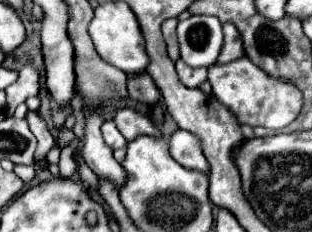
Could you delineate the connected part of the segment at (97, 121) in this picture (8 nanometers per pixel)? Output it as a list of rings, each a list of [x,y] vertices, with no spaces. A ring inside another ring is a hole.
[[[88,112],[82,158],[100,180],[108,180],[116,190],[120,190],[126,184],[126,172],[124,166],[112,156],[112,148],[108,148],[100,134],[102,122],[104,118],[100,112]]]

